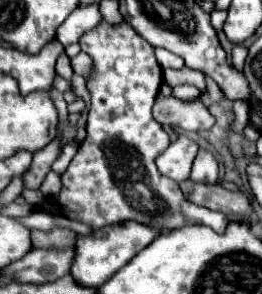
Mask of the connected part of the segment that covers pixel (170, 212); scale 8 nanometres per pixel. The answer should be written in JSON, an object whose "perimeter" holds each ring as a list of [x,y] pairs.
{"perimeter":[[[101,21],[95,29],[87,31],[79,39],[79,45],[81,45],[81,51],[85,51],[93,61],[91,73],[85,75],[85,85],[91,93],[91,109],[87,119],[87,137],[81,141],[79,153],[71,159],[65,175],[61,177],[63,189],[57,199],[59,205],[63,207],[61,213],[67,219],[89,225],[91,229],[117,225],[123,221],[137,221],[137,223],[159,227],[163,233],[185,225],[195,225],[195,223],[207,225],[213,231],[223,233],[229,219],[221,211],[211,211],[211,209],[193,205],[183,197],[179,185],[173,179],[163,177],[155,167],[157,155],[165,151],[171,141],[167,131],[151,115],[151,107],[163,83],[161,65],[155,59],[153,47],[145,39],[141,39],[141,35],[137,35],[127,23],[113,27],[107,21]]]}

